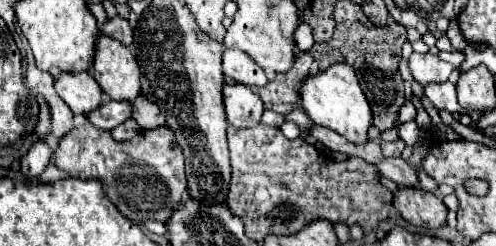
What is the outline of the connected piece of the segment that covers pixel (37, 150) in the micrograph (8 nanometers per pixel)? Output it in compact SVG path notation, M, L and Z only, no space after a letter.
M45 139L33 141L33 145L29 147L29 151L23 155L23 159L20 161L20 171L23 171L25 177L39 177L51 159L51 153L53 151L49 149Z

